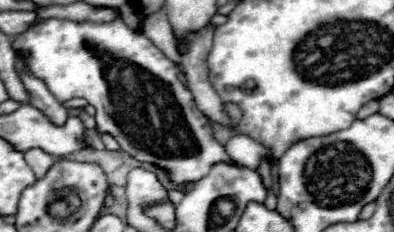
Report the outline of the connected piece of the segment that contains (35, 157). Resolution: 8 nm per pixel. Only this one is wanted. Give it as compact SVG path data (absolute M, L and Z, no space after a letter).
M30 149L24 153L24 157L26 157L26 163L30 165L30 169L34 171L36 179L42 179L48 173L48 169L52 167L52 163L56 163L54 155L48 155L40 149Z

